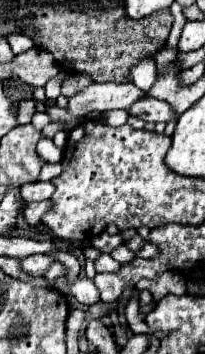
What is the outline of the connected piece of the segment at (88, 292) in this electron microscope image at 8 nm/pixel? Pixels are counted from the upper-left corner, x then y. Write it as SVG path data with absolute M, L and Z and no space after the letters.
M80 276L74 284L66 284L64 278L58 278L54 282L54 288L64 292L64 294L72 294L80 304L86 304L86 306L92 306L92 304L98 304L100 302L100 292L96 288L96 284L86 278L86 276Z

